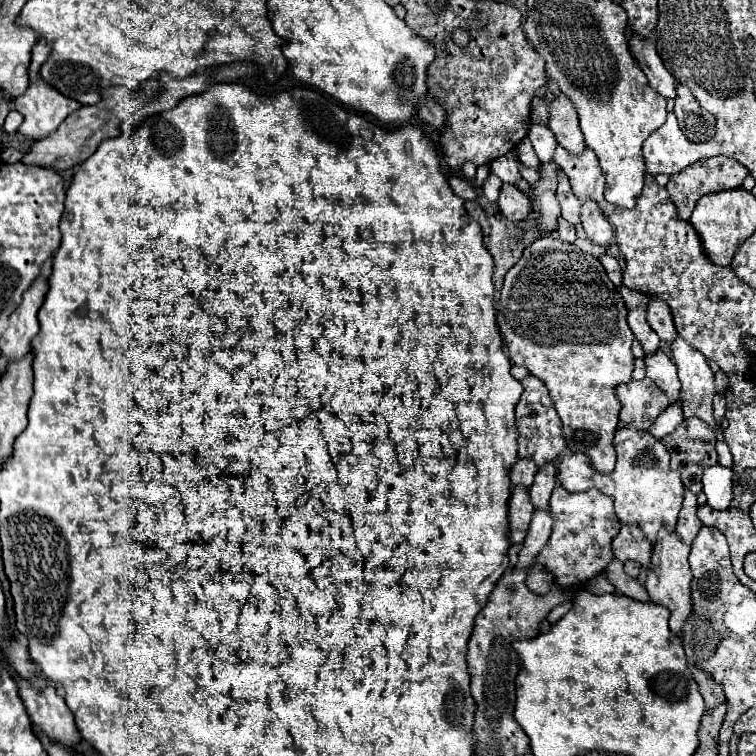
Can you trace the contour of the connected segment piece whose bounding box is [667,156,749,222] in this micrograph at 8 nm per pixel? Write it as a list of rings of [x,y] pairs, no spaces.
[[[715,156],[715,158],[705,158],[705,160],[699,160],[695,164],[691,164],[689,168],[685,168],[683,172],[679,174],[673,174],[669,178],[669,184],[667,184],[667,192],[669,192],[669,198],[671,202],[675,204],[677,208],[677,218],[681,220],[687,220],[691,218],[691,212],[697,204],[697,200],[705,194],[711,194],[711,192],[723,192],[723,190],[733,190],[733,188],[741,188],[745,176],[747,176],[747,168],[743,164],[739,164],[737,160],[733,158],[725,158],[725,156]]]

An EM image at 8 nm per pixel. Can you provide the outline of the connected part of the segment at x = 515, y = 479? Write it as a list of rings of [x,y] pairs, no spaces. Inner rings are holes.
[[[517,460],[517,464],[511,468],[511,482],[513,486],[517,484],[523,484],[523,486],[531,486],[533,484],[533,478],[537,474],[537,466],[533,464],[533,460]]]

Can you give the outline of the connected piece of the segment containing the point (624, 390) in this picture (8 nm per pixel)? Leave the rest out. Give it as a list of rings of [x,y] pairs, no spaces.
[[[649,378],[617,386],[617,396],[621,402],[621,426],[639,430],[649,430],[655,418],[669,406],[667,396]]]

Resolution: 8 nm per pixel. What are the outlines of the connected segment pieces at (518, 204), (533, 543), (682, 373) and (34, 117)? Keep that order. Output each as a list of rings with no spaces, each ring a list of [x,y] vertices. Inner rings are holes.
[[[503,184],[501,186],[501,194],[499,194],[497,206],[499,206],[501,216],[507,218],[509,222],[527,220],[529,212],[531,212],[529,198],[525,198],[525,194],[515,184]]]
[[[537,508],[529,526],[529,532],[525,536],[523,542],[523,550],[519,552],[519,568],[531,566],[533,560],[537,558],[539,550],[547,544],[549,536],[551,536],[551,528],[553,528],[553,518],[551,518],[551,510],[549,508]]]
[[[679,336],[671,342],[671,356],[679,370],[681,406],[685,418],[699,416],[713,430],[717,430],[717,422],[713,420],[711,408],[715,396],[715,380],[707,358]]]
[[[39,38],[37,44],[33,46],[33,58],[31,58],[31,66],[29,66],[29,86],[25,90],[25,94],[21,94],[19,98],[15,98],[15,106],[17,106],[17,112],[23,114],[23,124],[19,126],[19,132],[23,136],[29,136],[29,138],[45,138],[49,134],[53,134],[57,130],[57,126],[75,110],[81,108],[81,104],[77,100],[71,100],[67,96],[63,96],[61,92],[57,92],[53,86],[49,86],[41,74],[39,74],[39,68],[41,64],[49,58],[49,44],[45,42],[45,38]]]

